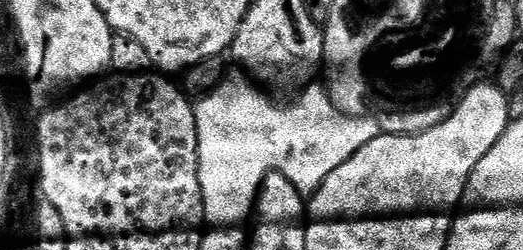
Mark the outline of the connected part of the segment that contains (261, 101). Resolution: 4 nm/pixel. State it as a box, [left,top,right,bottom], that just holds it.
[194,81,380,226]

